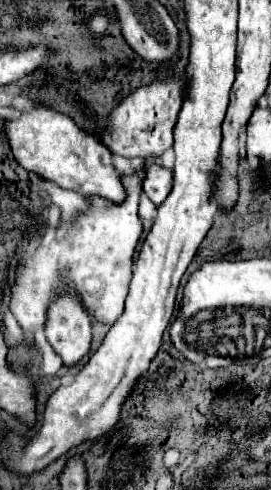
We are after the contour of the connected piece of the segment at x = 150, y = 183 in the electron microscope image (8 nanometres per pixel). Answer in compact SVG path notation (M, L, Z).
M154 162L146 164L146 180L144 180L144 194L154 202L154 206L160 206L166 196L172 190L172 170L166 170Z

